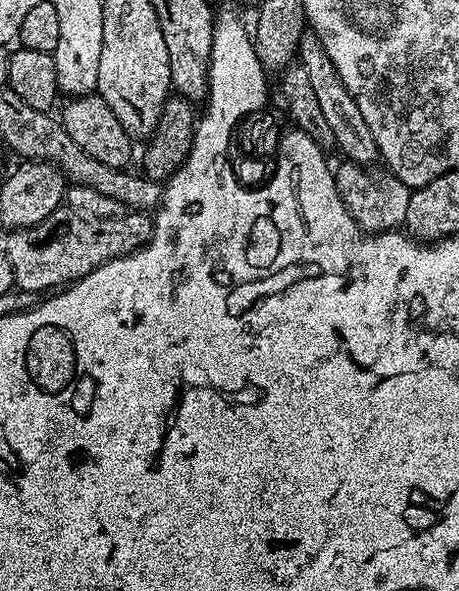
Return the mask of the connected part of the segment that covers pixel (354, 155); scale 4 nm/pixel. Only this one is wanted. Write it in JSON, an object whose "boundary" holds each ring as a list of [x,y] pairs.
{"boundary":[[[313,32],[302,35],[302,42],[298,46],[297,61],[308,72],[308,80],[312,80],[312,89],[316,92],[316,100],[320,104],[328,128],[332,128],[333,145],[343,150],[345,157],[359,166],[373,167],[379,161],[380,155],[376,140],[372,140],[372,132],[368,132],[368,123],[356,105],[356,100],[340,80],[336,68],[332,68],[332,60],[328,60],[328,52],[320,44],[320,40]]]}

